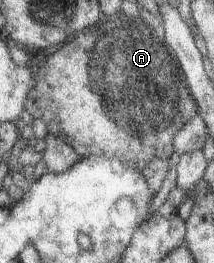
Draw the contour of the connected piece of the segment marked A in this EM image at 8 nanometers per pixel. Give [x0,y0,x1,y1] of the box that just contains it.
[24,17,197,171]

